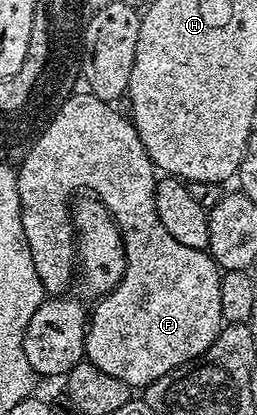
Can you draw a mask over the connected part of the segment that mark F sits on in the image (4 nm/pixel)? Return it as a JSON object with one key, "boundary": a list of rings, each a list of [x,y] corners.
{"boundary":[[[81,96],[73,102],[68,101],[68,105],[62,105],[57,110],[56,116],[49,126],[50,129],[47,130],[47,134],[44,134],[44,138],[31,149],[16,170],[18,200],[20,201],[20,215],[22,216],[22,232],[26,232],[26,244],[30,244],[30,257],[34,259],[34,269],[38,271],[38,280],[42,280],[45,295],[60,296],[67,291],[64,289],[67,288],[72,274],[74,278],[74,271],[78,266],[76,256],[77,239],[74,237],[74,223],[70,217],[70,203],[73,201],[72,193],[75,190],[88,189],[84,191],[95,195],[98,201],[112,213],[112,219],[116,222],[116,227],[120,229],[120,239],[124,241],[124,275],[113,290],[108,291],[107,294],[97,301],[100,303],[93,310],[91,307],[84,336],[84,353],[87,361],[93,362],[98,368],[102,368],[102,372],[107,372],[109,376],[118,376],[118,380],[122,380],[127,386],[133,388],[146,387],[154,380],[158,380],[158,376],[166,376],[174,368],[178,368],[187,362],[193,362],[195,358],[202,356],[206,352],[206,348],[210,348],[210,344],[214,344],[214,340],[220,335],[222,323],[224,322],[224,317],[222,316],[222,292],[220,291],[222,271],[207,250],[186,248],[186,244],[178,244],[178,240],[174,240],[174,236],[170,236],[170,232],[166,232],[166,227],[162,225],[162,220],[158,220],[158,208],[154,204],[158,171],[153,166],[150,156],[138,136],[136,127],[132,125],[125,115],[116,111],[115,105],[103,102],[100,98]]]}

